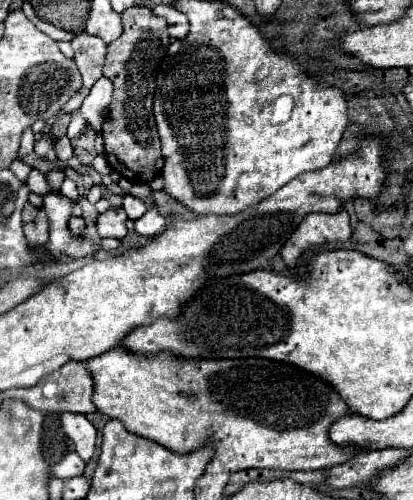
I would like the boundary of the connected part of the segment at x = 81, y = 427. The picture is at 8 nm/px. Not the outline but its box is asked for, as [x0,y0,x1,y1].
[60,413,96,461]

